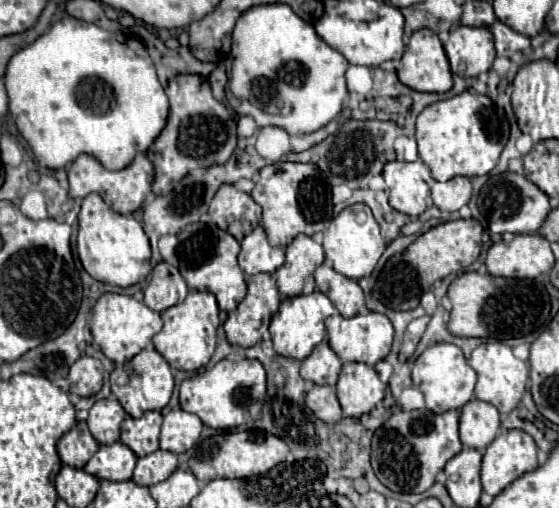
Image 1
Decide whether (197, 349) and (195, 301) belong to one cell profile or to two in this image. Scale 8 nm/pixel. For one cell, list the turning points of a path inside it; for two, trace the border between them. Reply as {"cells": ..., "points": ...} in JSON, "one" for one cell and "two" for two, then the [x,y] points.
{"cells":"one","points":[[190,322]]}

